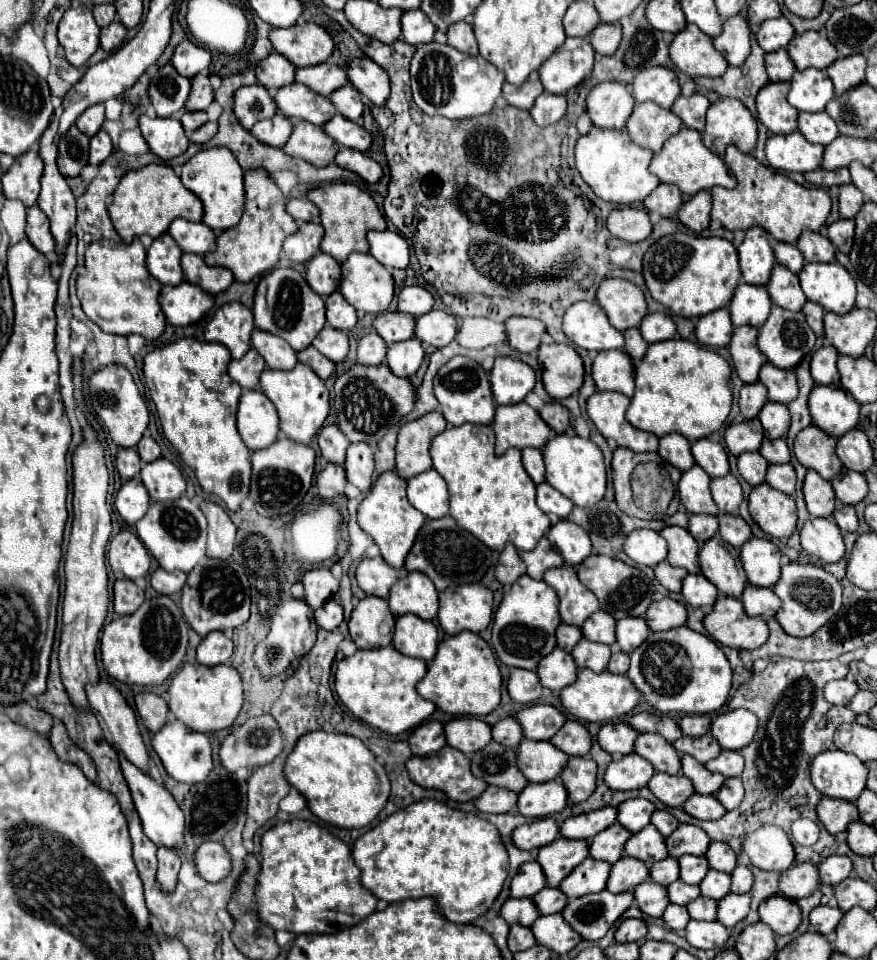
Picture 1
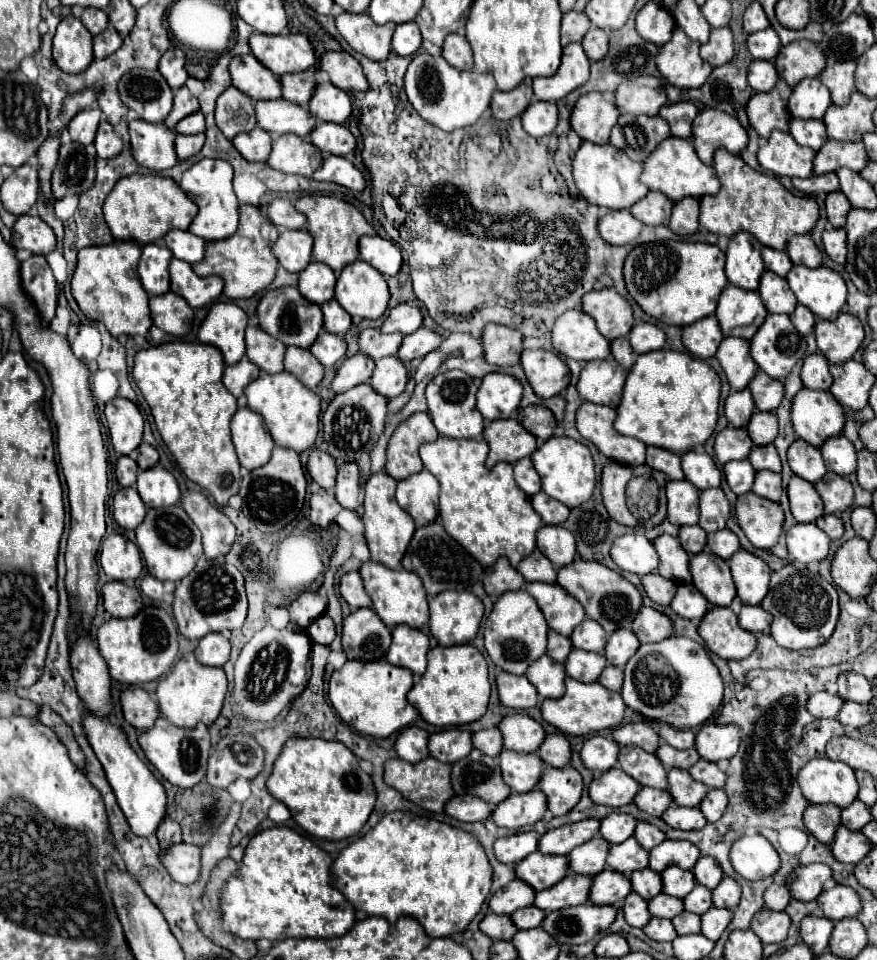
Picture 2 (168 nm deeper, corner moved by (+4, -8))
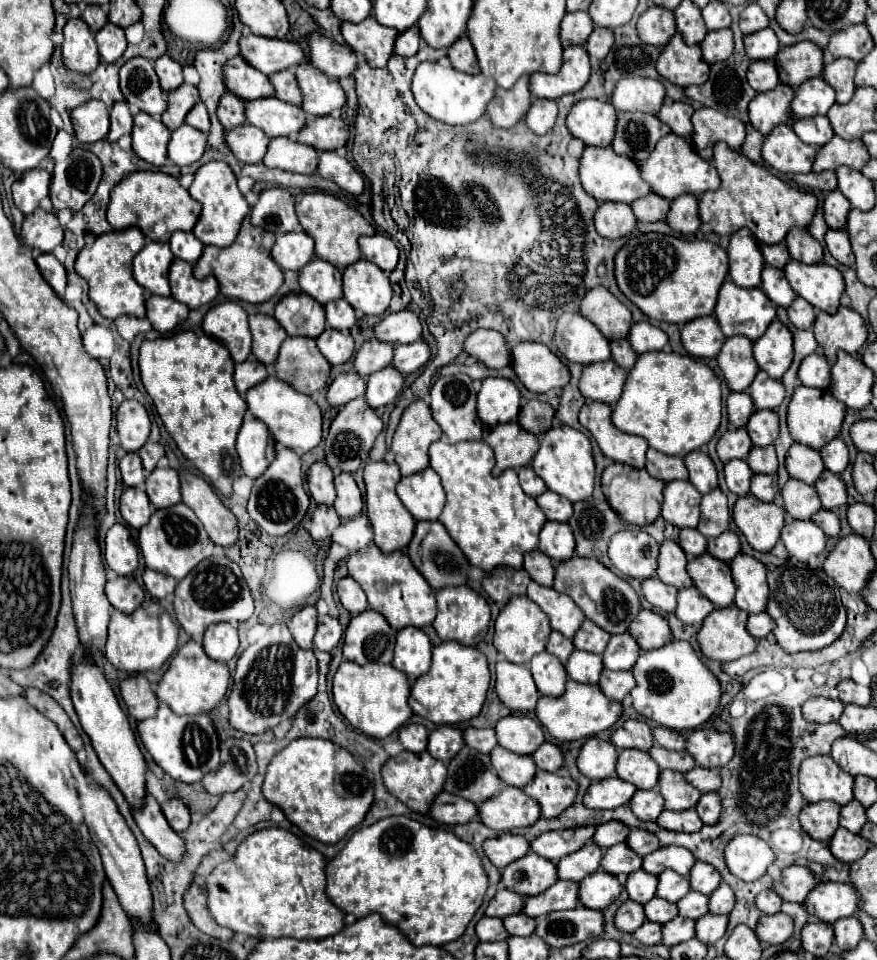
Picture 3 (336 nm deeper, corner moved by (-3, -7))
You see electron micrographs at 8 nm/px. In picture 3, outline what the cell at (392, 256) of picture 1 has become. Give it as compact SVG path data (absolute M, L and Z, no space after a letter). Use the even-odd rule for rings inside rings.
M383 234L361 236L359 246L361 246L363 258L377 264L381 270L385 270L385 272L395 270L395 266L399 262L399 250L389 236L383 236Z

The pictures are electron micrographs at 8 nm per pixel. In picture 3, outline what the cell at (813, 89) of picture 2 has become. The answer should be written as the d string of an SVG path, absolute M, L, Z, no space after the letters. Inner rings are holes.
M813 78L803 82L795 90L795 98L791 102L791 112L795 118L819 116L827 114L827 110L835 104L835 90L821 78Z

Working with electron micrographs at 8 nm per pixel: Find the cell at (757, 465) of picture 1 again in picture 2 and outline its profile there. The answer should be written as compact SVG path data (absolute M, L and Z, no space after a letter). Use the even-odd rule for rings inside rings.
M740 459L740 461L730 461L724 465L724 477L728 487L736 493L736 495L744 495L752 489L752 481L754 481L754 469L750 467L748 459Z

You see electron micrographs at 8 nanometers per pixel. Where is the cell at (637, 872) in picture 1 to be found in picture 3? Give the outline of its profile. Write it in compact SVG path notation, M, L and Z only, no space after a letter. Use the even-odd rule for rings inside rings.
M597 870L595 874L591 874L579 884L579 902L585 908L603 910L609 904L613 904L621 892L623 892L623 886L617 880L617 876L605 874L605 870L601 872Z

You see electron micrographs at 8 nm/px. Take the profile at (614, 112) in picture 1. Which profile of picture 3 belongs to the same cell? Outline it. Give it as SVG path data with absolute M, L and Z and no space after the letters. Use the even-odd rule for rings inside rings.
M581 100L567 116L569 132L585 144L593 146L611 146L615 124L617 110L613 110L609 100Z

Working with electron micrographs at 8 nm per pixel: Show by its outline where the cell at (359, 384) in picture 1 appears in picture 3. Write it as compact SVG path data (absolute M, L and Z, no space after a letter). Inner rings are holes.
M357 398L353 402L347 402L335 416L335 420L331 422L327 440L325 440L325 460L327 464L333 468L335 474L339 472L355 472L369 456L369 450L375 442L375 438L379 436L383 428L383 422L377 414L377 410L373 410L365 398Z

